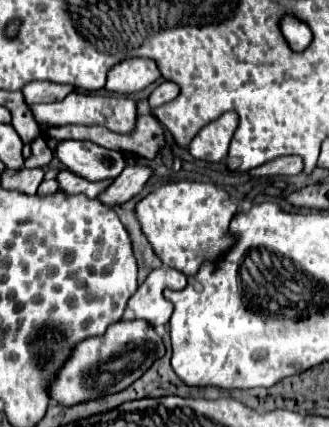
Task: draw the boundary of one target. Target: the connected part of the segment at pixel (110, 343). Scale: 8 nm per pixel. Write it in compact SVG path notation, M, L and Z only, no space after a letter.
M145 320L115 322L103 336L87 338L85 342L79 342L75 346L73 356L69 356L69 362L65 362L57 378L49 382L49 396L57 404L69 408L81 402L121 392L129 388L137 378L141 378L155 360L163 358L163 354L165 354L163 340L149 322Z

